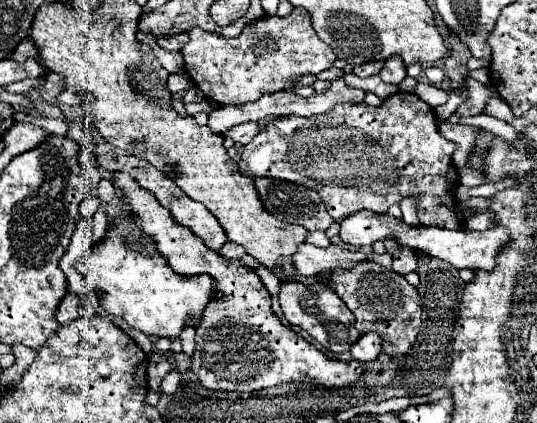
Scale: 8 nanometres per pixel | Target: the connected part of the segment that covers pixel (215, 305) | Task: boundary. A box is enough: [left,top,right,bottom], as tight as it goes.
[113,172,363,392]

